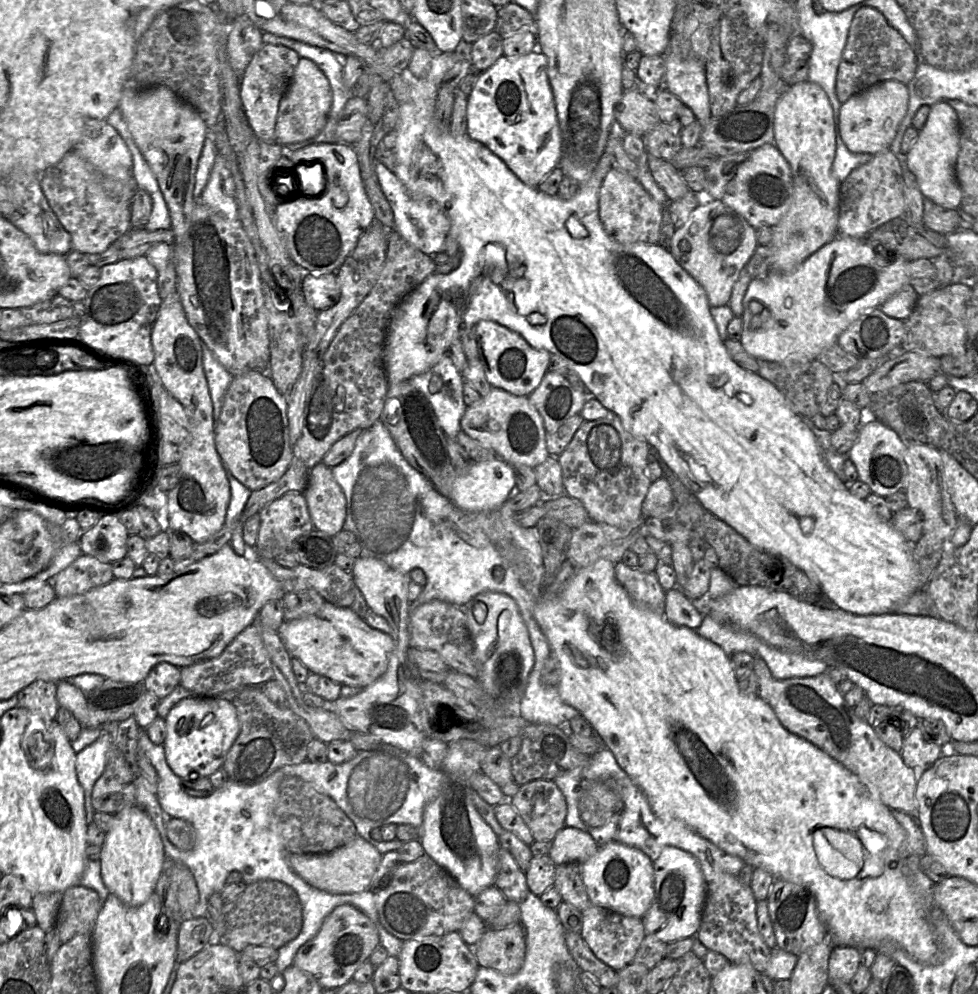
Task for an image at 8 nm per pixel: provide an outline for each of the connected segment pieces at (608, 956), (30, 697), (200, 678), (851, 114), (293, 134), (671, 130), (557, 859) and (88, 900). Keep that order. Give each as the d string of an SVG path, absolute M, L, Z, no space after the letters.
M593 904L581 912L583 916L581 935L599 960L615 971L633 963L636 952L645 937L642 918L625 916Z
M35 680L17 693L18 706L45 720L56 720L59 705L56 699L57 683Z
M256 624L245 628L219 656L180 669L180 686L200 698L214 698L228 692L238 692L245 687L261 687L274 676L268 652Z
M897 80L876 83L852 96L840 109L840 132L843 142L852 153L875 155L889 149L909 106L908 86Z
M300 57L290 85L279 103L275 143L289 145L315 137L326 126L331 106L332 91L328 78L313 60Z
M680 121L660 122L643 137L648 153L670 162L683 148L683 128Z
M565 826L552 840L548 856L556 866L570 862L581 864L593 856L601 846L587 832Z
M80 884L68 888L55 920L61 943L79 934L93 934L102 904L98 893Z

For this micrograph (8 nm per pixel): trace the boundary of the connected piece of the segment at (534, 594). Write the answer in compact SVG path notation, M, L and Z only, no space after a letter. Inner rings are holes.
M377 420L369 429L362 432L351 455L337 467L332 468L332 474L346 498L346 518L342 529L355 535L361 549L360 557L384 562L391 569L406 576L406 583L411 582L408 577L411 570L420 569L424 572L427 582L418 598L408 602L408 614L416 607L433 600L464 606L482 592L495 591L508 595L518 607L534 651L534 665L521 700L520 715L528 723L555 726L580 715L577 709L560 698L557 687L546 686L541 681L541 672L551 649L534 616L534 606L542 593L542 578L545 572L537 527L519 526L513 517L514 509L508 501L493 512L467 513L459 510L405 460L381 420ZM508 540L512 541L510 561L506 561L495 548L497 542Z

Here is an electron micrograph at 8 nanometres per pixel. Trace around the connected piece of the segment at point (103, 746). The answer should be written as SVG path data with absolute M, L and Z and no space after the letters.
M102 733L98 739L76 755L75 769L79 783L84 790L86 821L93 823L95 810L92 805L92 791L97 779L105 770L107 754L112 746L113 737Z

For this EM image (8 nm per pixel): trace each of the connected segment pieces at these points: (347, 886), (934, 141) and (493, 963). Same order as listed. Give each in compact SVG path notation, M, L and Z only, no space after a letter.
M357 834L348 844L325 854L288 854L291 869L311 886L332 894L352 894L370 889L383 855Z
M946 102L931 107L931 112L908 156L908 167L914 174L925 199L944 208L960 208L962 190L956 176L960 149L960 128L957 112Z
M521 923L502 930L488 928L472 947L478 965L503 975L513 975L524 965L526 955L525 930Z

